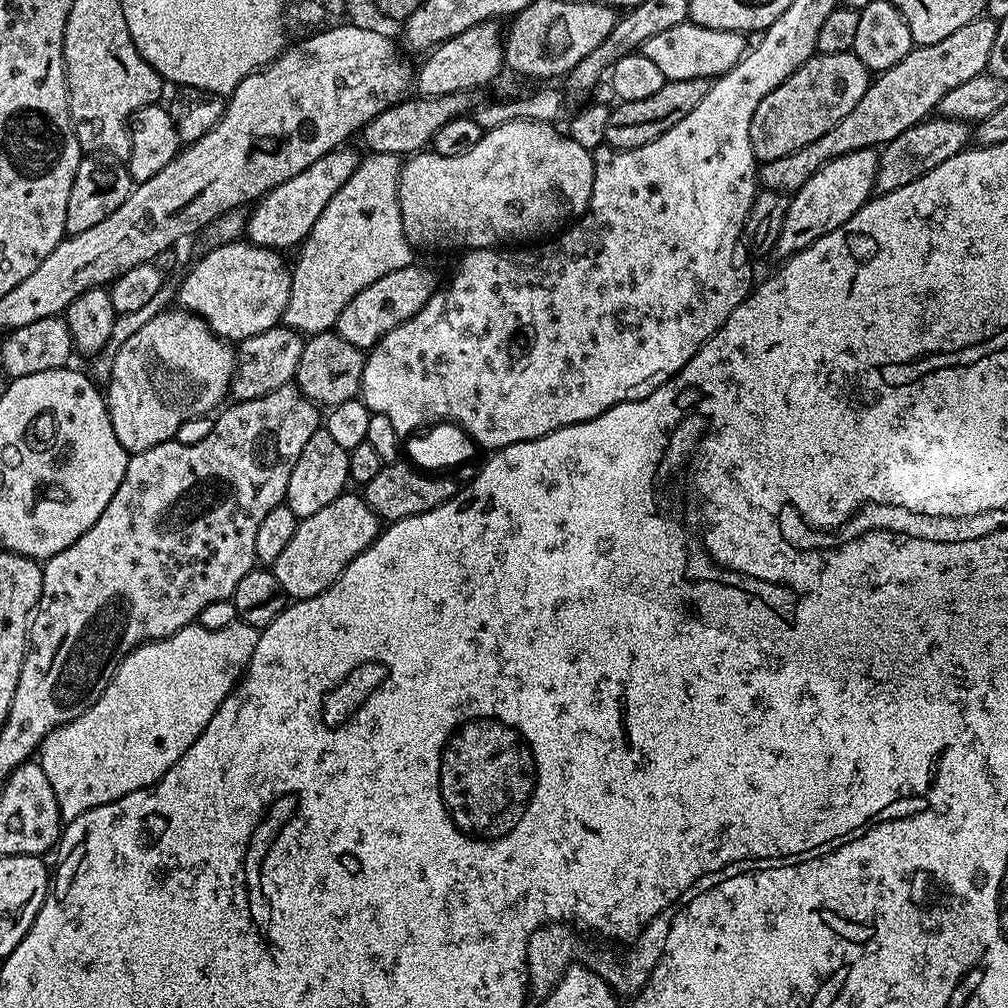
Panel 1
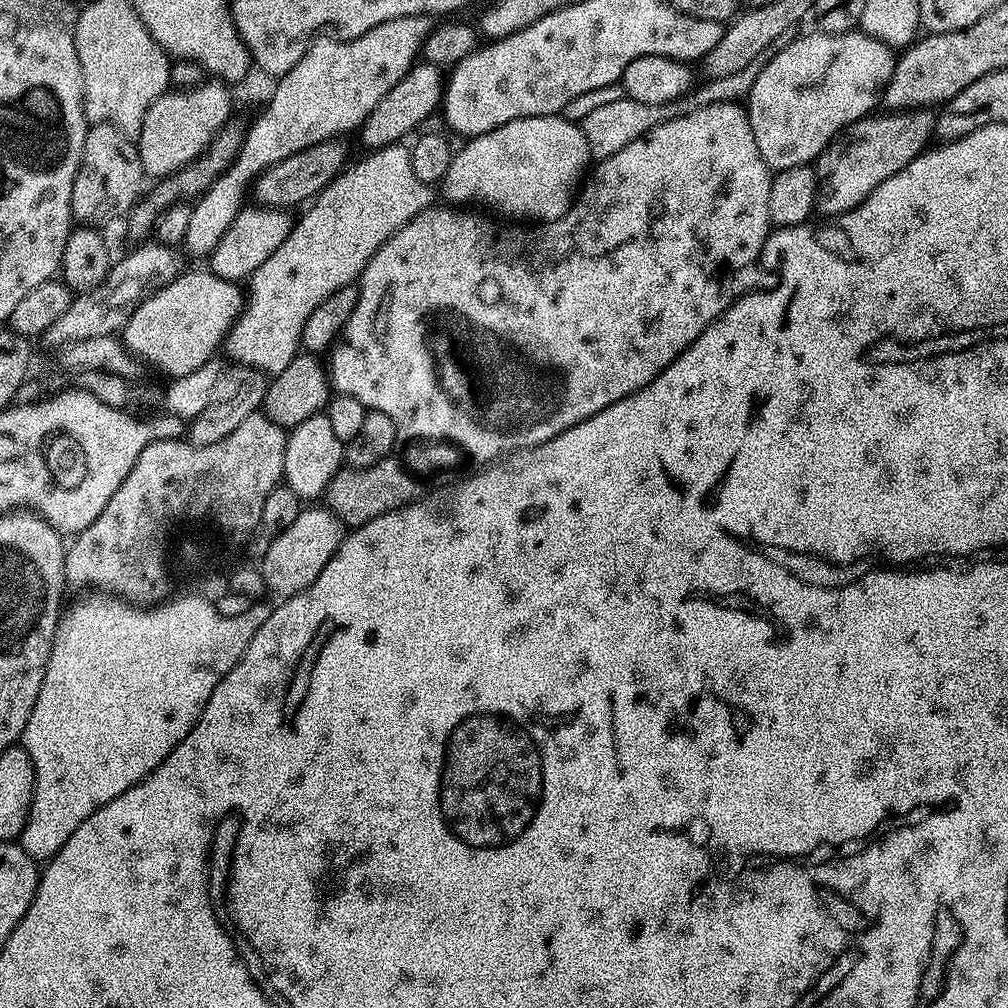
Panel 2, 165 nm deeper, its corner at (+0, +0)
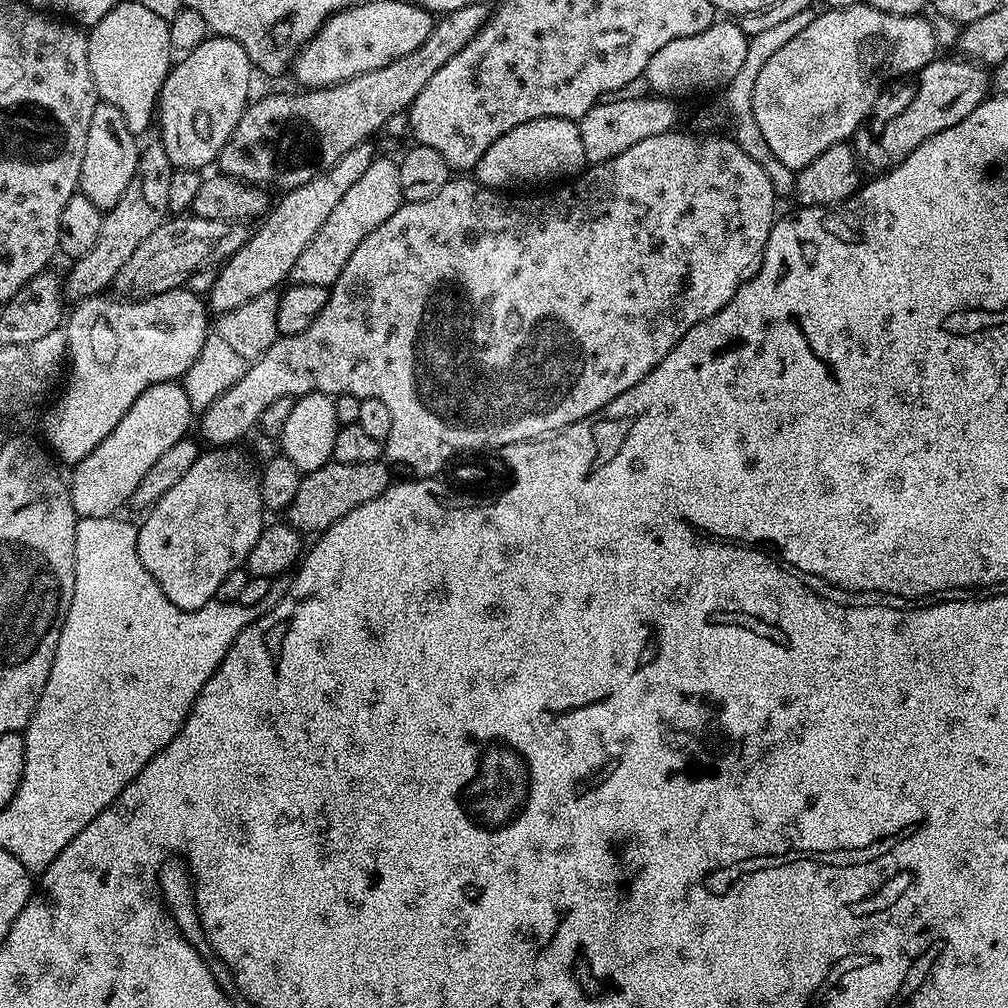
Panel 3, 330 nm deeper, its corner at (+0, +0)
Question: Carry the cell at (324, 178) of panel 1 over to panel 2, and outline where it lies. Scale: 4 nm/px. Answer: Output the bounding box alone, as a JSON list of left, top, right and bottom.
[210,207,294,282]

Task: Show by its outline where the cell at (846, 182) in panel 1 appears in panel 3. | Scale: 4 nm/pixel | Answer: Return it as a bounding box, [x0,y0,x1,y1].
[850,59,990,174]

